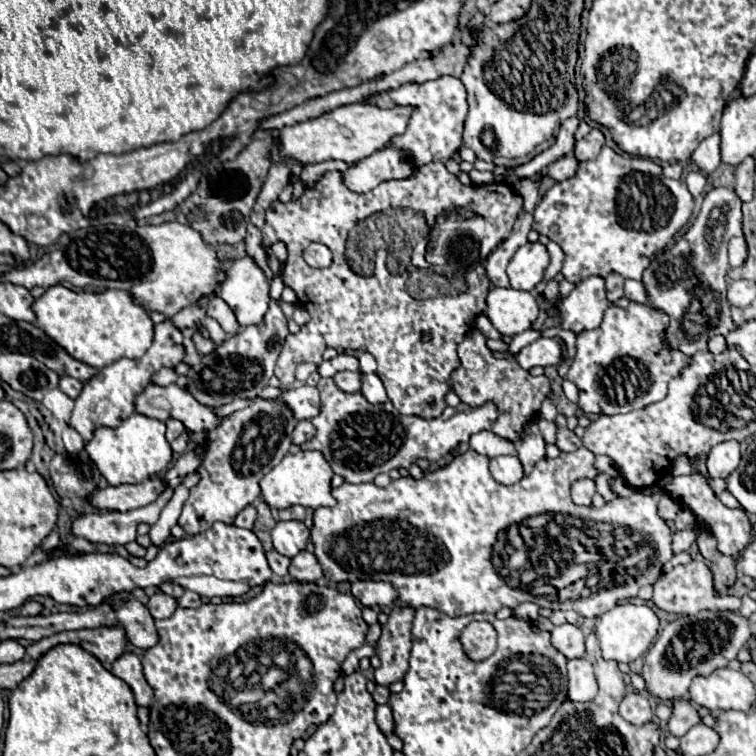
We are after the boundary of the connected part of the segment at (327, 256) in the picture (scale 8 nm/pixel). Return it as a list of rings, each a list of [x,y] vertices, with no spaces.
[[[312,243],[308,245],[308,249],[304,251],[304,261],[310,267],[328,267],[332,263],[332,253],[326,245],[322,243]]]

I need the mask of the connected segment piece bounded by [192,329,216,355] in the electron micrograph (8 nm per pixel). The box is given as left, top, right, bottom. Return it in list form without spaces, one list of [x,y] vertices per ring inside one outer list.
[[[198,329],[194,331],[192,341],[194,341],[194,345],[196,345],[196,349],[198,349],[200,355],[208,355],[208,353],[212,353],[212,349],[216,349],[216,343],[210,337],[204,337]]]

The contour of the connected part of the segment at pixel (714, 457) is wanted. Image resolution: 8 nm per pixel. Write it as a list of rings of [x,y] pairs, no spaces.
[[[724,441],[718,443],[716,447],[712,447],[706,467],[708,467],[708,475],[712,479],[726,479],[728,475],[732,475],[736,471],[740,463],[740,443],[736,441]]]

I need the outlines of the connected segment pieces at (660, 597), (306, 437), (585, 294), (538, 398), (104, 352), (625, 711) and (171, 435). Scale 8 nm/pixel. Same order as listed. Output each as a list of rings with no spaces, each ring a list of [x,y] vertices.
[[[690,561],[686,565],[678,565],[672,571],[668,571],[656,585],[652,593],[652,601],[658,609],[674,615],[696,615],[704,610],[723,612],[739,611],[740,599],[735,596],[721,596],[712,587],[712,571],[702,561]]]
[[[298,421],[296,429],[292,433],[292,441],[296,445],[302,445],[304,441],[310,441],[314,435],[316,435],[316,429],[312,429],[312,423],[310,421]]]
[[[588,277],[576,285],[568,299],[562,299],[558,309],[562,319],[560,325],[564,329],[580,333],[586,329],[596,329],[600,325],[604,311],[610,307],[604,283],[606,281],[602,277]]]
[[[474,329],[472,333],[466,335],[466,339],[458,345],[458,357],[460,357],[460,367],[454,371],[452,381],[454,387],[452,391],[460,397],[462,403],[470,407],[480,407],[488,401],[492,401],[498,407],[498,419],[492,425],[492,433],[498,437],[504,437],[508,441],[518,441],[524,433],[524,425],[532,421],[540,405],[550,391],[550,379],[548,377],[532,377],[528,371],[524,371],[518,361],[516,353],[532,343],[538,335],[538,331],[530,329],[520,335],[520,339],[514,339],[514,347],[508,349],[508,357],[494,357],[492,351],[486,347],[486,335],[480,329]]]
[[[62,285],[50,287],[34,301],[38,325],[58,345],[62,345],[74,359],[102,369],[122,357],[140,359],[152,345],[154,323],[144,305],[132,301],[132,293],[120,289],[106,289],[102,293],[72,291]]]
[[[628,693],[622,703],[620,703],[620,715],[634,723],[634,725],[644,725],[646,721],[654,719],[654,711],[648,703],[648,699],[640,693]]]
[[[168,419],[166,421],[166,439],[172,443],[176,437],[180,437],[182,433],[184,433],[184,425],[180,423],[180,421],[176,421],[176,419]]]

